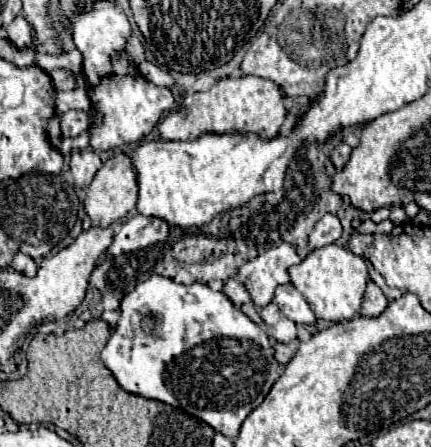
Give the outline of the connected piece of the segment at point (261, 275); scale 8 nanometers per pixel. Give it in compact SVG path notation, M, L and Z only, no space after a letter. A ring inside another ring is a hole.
M283 242L277 248L271 248L265 254L257 256L255 260L249 260L245 266L241 266L235 278L245 284L253 298L253 304L263 308L273 300L277 286L291 282L289 268L299 262L301 258L297 256L295 248Z

